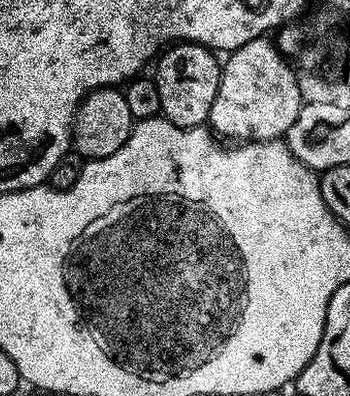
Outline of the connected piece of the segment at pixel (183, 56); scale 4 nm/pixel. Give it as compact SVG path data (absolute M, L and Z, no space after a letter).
M193 41L173 44L159 54L154 80L162 98L160 111L164 120L183 129L195 129L207 122L210 107L214 107L214 95L218 95L222 68L221 58L216 57L219 56L213 50Z

